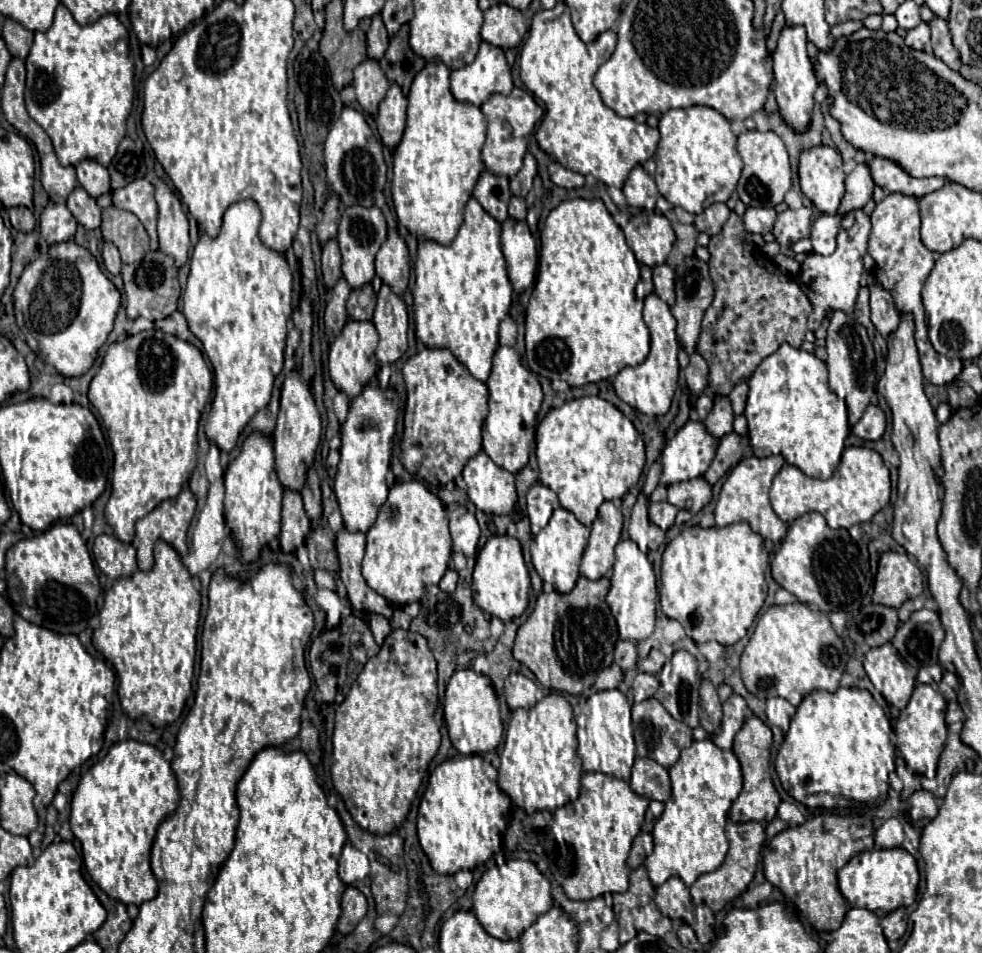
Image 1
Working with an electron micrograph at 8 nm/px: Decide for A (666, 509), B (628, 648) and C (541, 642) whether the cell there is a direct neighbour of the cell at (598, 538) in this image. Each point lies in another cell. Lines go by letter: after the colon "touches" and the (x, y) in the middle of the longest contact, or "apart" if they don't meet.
A: apart
B: apart
C: touches (593, 579)

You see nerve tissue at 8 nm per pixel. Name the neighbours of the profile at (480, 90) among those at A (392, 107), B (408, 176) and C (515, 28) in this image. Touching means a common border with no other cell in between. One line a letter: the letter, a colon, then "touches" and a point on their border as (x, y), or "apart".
A: apart
B: touches (456, 98)
C: touches (494, 44)

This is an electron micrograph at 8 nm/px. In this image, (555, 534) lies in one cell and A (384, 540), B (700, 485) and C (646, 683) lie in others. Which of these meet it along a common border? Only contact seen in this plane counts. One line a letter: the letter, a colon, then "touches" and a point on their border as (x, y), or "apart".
A: apart
B: apart
C: apart

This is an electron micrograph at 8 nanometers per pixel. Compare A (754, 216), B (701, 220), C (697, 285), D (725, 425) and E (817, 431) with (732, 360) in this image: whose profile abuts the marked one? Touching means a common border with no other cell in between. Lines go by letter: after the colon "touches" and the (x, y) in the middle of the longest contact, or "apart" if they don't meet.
A: touches (744, 225)
B: touches (722, 225)
C: touches (708, 305)
D: touches (720, 394)
E: touches (771, 354)

